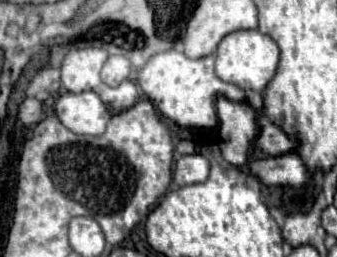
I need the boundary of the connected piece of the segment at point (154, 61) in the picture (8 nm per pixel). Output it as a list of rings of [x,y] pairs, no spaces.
[[[185,34],[181,35],[181,42],[179,38],[174,39],[175,46],[171,46],[169,50],[161,50],[159,54],[149,58],[149,62],[143,68],[135,68],[133,62],[131,62],[131,76],[127,80],[123,80],[121,84],[109,86],[109,88],[111,90],[131,88],[131,96],[133,96],[133,88],[137,88],[139,100],[141,97],[147,96],[163,112],[163,116],[167,116],[169,120],[173,120],[175,124],[179,124],[182,128],[216,127],[215,96],[217,94],[223,94],[225,98],[229,98],[231,101],[247,102],[256,111],[261,110],[261,107],[264,106],[264,90],[241,90],[235,84],[223,82],[215,74],[217,50],[211,56],[191,60],[191,58],[185,56],[183,40],[185,40]]]

